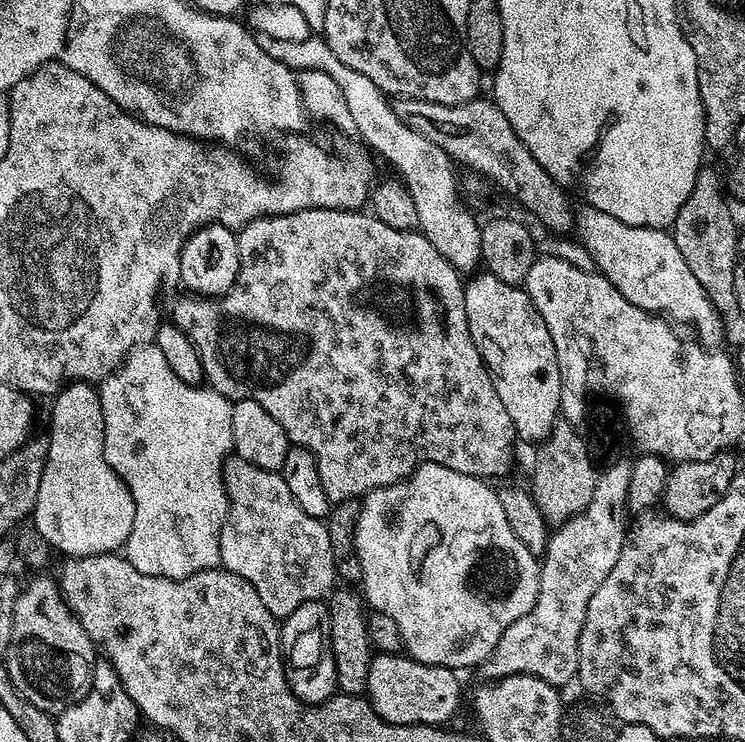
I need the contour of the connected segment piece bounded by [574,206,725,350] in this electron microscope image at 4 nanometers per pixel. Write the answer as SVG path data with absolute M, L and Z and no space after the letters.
M584 206L581 209L574 216L575 235L580 235L577 236L579 243L589 251L596 263L596 271L612 283L614 290L618 290L618 294L622 294L626 302L653 314L672 312L671 319L677 325L689 324L696 331L695 339L709 350L719 349L725 343L724 319L718 314L714 302L710 302L706 290L702 290L698 278L694 278L694 270L686 266L686 258L682 258L682 253L678 251L678 242L674 242L671 231L630 226L626 222L618 222L618 218L610 218L610 214L602 214L602 210L597 208Z

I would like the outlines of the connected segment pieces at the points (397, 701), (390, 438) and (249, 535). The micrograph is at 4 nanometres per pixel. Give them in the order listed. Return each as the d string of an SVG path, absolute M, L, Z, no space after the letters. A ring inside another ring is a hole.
M376 654L370 662L366 698L372 709L391 724L447 725L460 704L460 680L455 671L423 664L407 654Z
M303 208L290 214L281 216L263 216L254 222L250 222L244 228L239 229L236 237L238 242L238 254L240 255L240 269L238 278L230 290L221 296L198 296L195 294L183 294L172 304L172 320L178 327L184 331L184 336L190 343L196 347L196 356L200 359L200 368L204 371L207 387L213 388L218 394L222 394L227 400L233 402L237 400L253 400L286 430L289 441L297 448L308 448L310 454L318 462L318 478L322 478L322 490L326 490L326 498L333 505L338 505L343 500L356 500L373 492L376 488L390 486L409 476L418 466L423 464L437 464L438 466L450 466L450 470L458 470L458 474L467 476L478 476L481 478L493 478L492 476L504 476L512 468L512 451L518 445L518 437L514 430L514 422L510 422L510 414L506 414L506 406L502 406L502 398L498 398L498 390L494 390L492 375L488 372L488 367L484 364L484 359L478 354L478 346L474 346L474 338L470 338L470 326L466 322L466 306L464 305L464 284L462 283L461 273L456 268L434 250L432 243L424 237L423 232L419 230L404 231L386 226L385 222L380 222L378 217L369 214L364 210L349 210L346 208Z
M233 454L225 460L224 488L228 492L228 516L220 527L220 563L223 568L238 574L238 578L246 578L246 582L258 590L262 606L277 618L294 614L298 606L311 600L323 601L338 580L327 523L321 517L306 514L306 510L294 502L294 494L290 494L279 472L262 470L241 456Z

